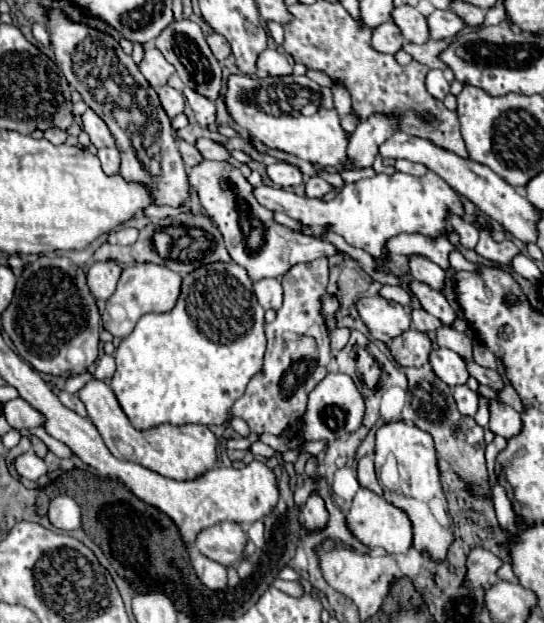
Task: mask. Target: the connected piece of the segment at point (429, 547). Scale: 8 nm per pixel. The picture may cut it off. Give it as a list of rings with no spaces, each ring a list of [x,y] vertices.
[[[389,422],[377,430],[375,454],[377,454],[377,464],[375,464],[377,470],[381,470],[381,466],[385,464],[387,454],[393,454],[397,458],[399,474],[401,474],[401,486],[399,486],[401,494],[391,494],[389,490],[385,490],[385,498],[409,516],[413,524],[413,548],[429,554],[433,562],[443,562],[455,536],[451,530],[451,518],[447,514],[447,498],[439,482],[433,438],[413,424]]]

